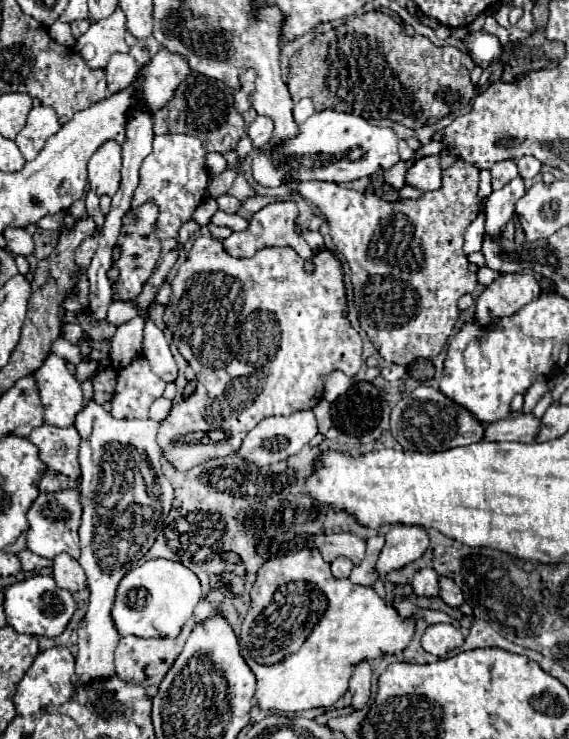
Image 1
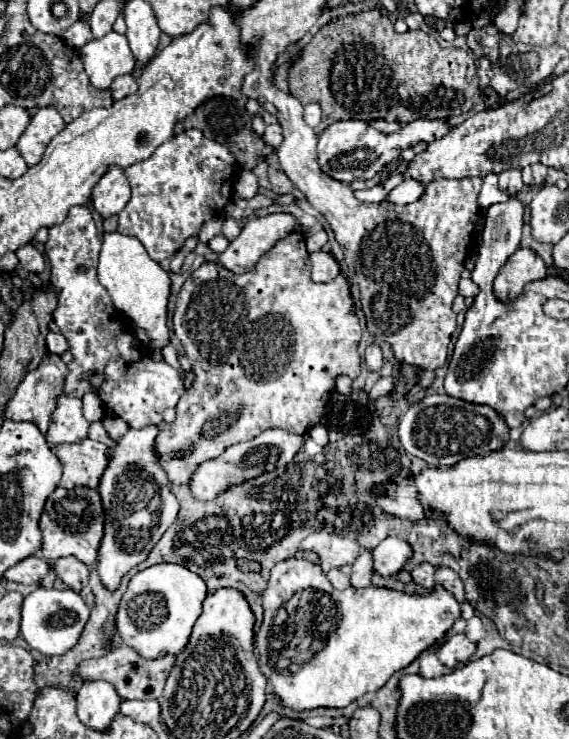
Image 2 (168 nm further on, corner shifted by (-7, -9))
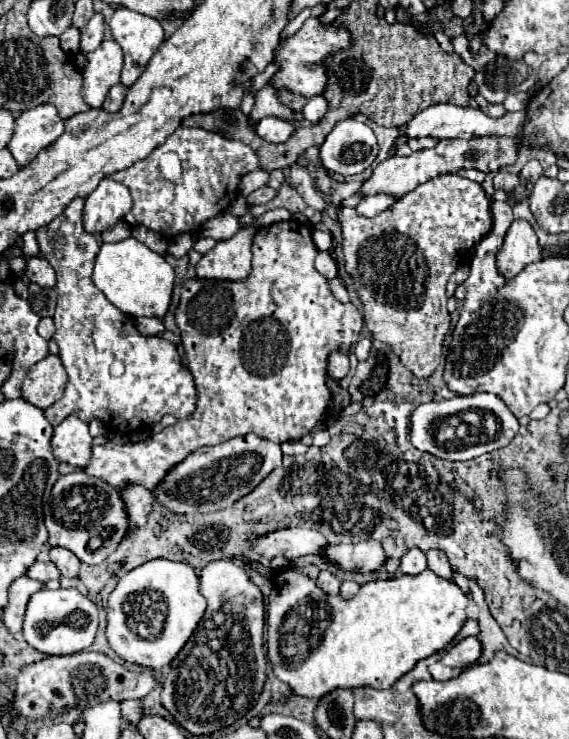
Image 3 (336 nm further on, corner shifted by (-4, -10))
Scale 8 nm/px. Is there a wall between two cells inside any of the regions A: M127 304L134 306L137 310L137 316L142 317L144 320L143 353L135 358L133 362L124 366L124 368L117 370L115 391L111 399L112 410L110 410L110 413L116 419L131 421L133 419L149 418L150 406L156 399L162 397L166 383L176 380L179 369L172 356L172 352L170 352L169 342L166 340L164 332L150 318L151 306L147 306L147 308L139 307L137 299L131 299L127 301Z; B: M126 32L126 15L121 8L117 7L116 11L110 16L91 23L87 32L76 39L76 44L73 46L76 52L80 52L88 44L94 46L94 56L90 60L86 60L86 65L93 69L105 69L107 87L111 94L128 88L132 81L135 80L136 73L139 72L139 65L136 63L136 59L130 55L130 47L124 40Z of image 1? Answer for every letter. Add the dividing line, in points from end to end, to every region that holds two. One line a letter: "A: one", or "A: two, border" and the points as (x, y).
A: two, border (142, 354), (149, 363), (149, 366), (166, 382)
B: two, border (128, 53), (114, 53), (108, 59), (105, 69)

